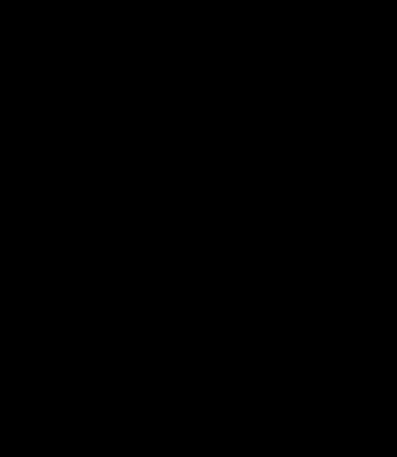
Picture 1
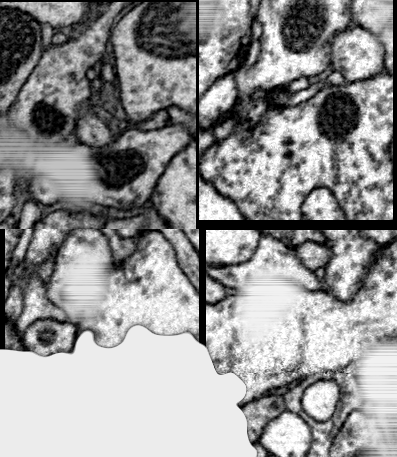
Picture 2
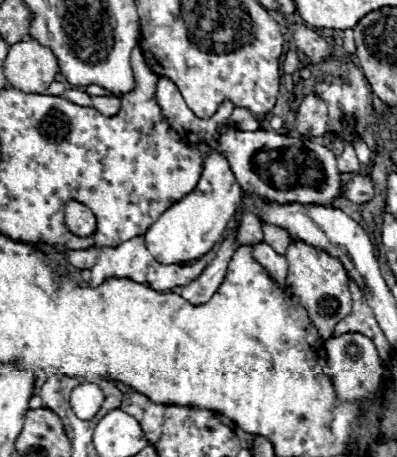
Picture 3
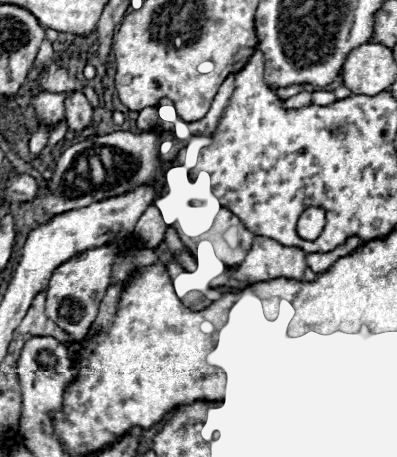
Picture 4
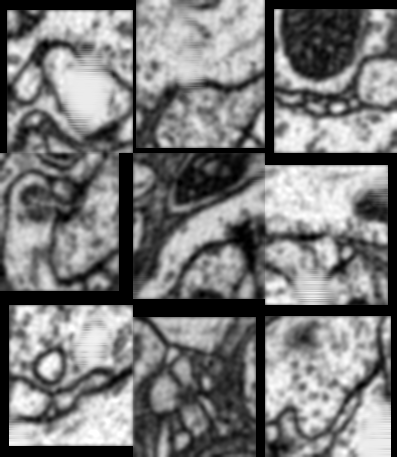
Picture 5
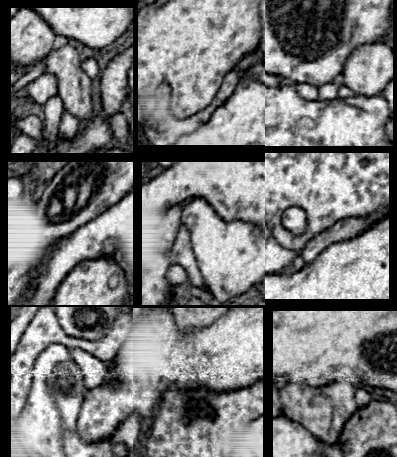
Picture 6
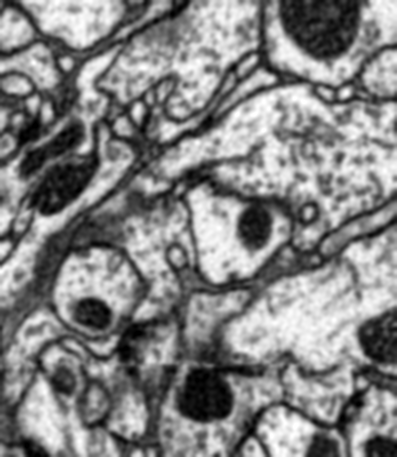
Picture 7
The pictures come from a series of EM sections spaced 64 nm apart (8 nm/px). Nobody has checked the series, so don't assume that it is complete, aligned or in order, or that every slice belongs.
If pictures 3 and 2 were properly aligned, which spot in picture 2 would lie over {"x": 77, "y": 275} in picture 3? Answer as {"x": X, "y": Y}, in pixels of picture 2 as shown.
{"x": 326, "y": 276}

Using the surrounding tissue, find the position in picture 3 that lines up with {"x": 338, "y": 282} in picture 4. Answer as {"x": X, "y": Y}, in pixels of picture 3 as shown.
{"x": 58, "y": 282}

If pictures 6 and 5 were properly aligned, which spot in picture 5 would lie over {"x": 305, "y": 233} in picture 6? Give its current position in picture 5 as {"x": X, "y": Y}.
{"x": 56, "y": 380}

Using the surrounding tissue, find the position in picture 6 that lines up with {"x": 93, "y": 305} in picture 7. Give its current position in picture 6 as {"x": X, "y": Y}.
{"x": 94, "y": 315}

